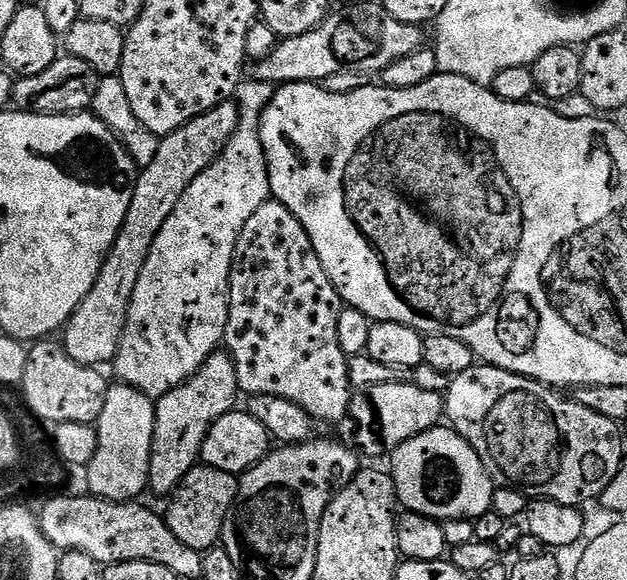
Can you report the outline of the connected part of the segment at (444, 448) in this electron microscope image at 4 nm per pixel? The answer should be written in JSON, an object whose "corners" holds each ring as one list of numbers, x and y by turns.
{"corners":[[437,426,431,428,429,432,410,438,391,453,391,460,390,475,396,484,396,499,407,511,433,516,441,522,450,519,466,519,474,522,482,514,493,511,494,481,491,474,484,468,483,462,471,445,451,427]]}

